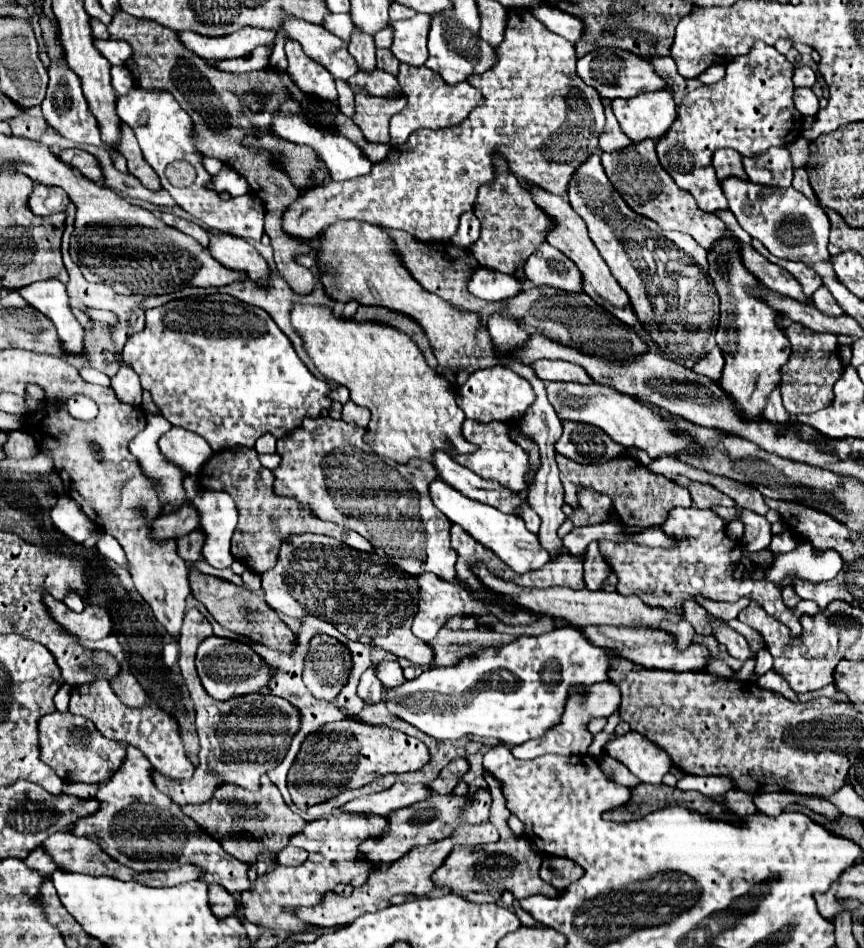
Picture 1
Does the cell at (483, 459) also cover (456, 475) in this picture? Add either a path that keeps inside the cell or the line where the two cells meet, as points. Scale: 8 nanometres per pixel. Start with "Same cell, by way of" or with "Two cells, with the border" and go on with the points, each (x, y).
Two cells, with the border (453, 457), (460, 466), (465, 466), (474, 474), (480, 476), (480, 478), (495, 480), (500, 484), (508, 485), (508, 488), (516, 492), (524, 492)

